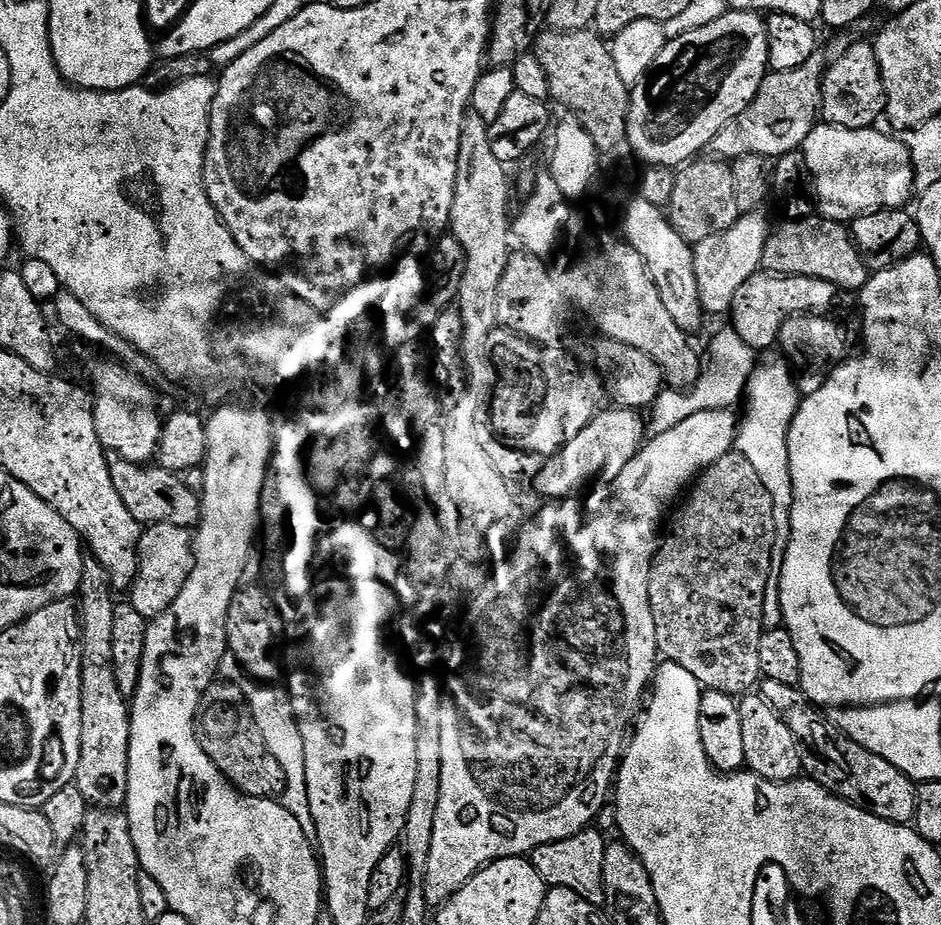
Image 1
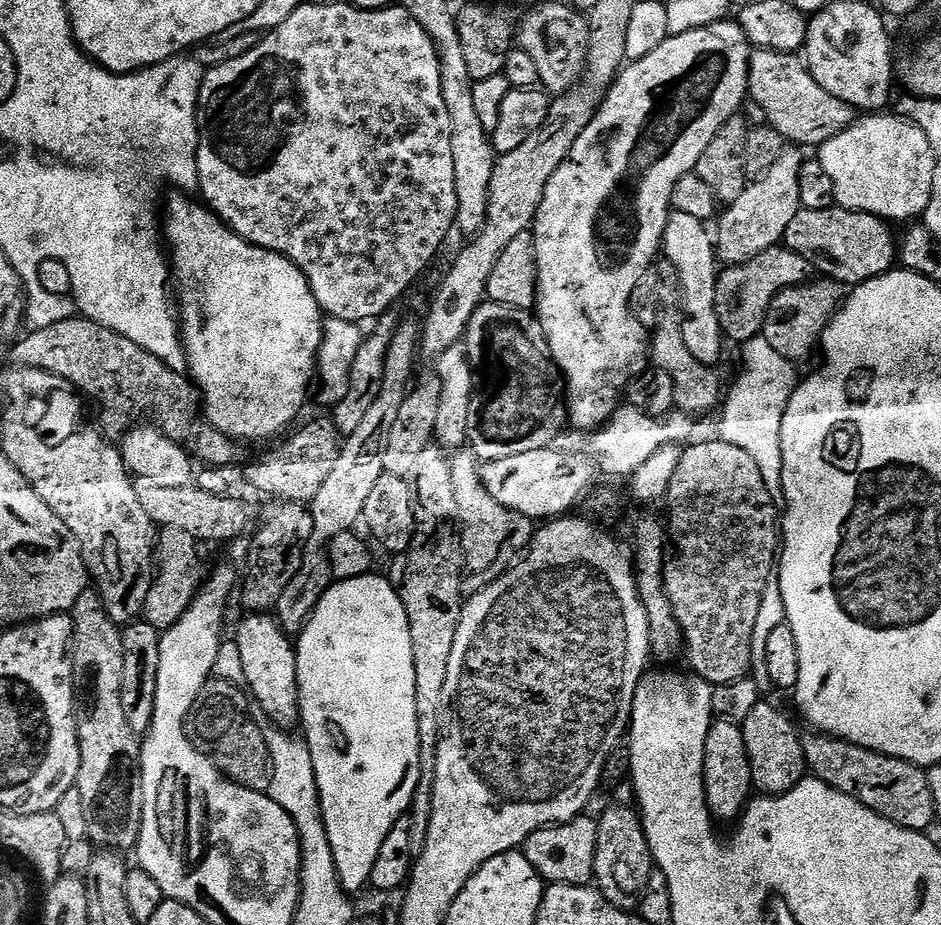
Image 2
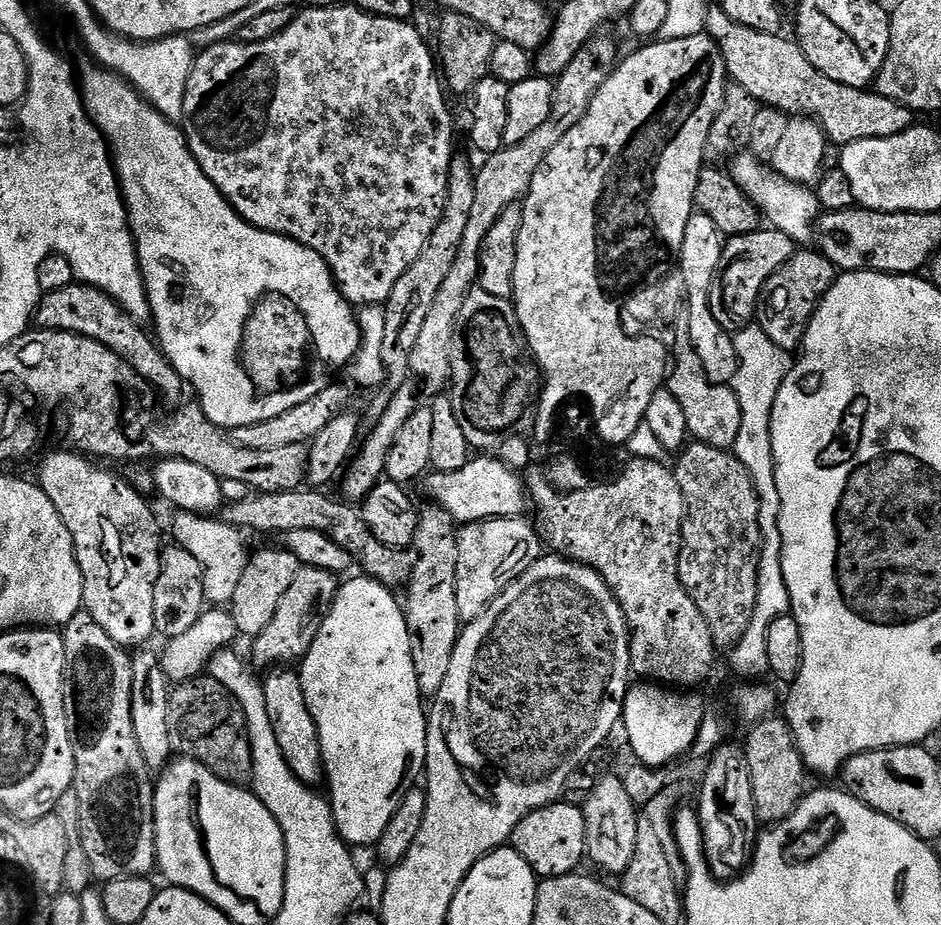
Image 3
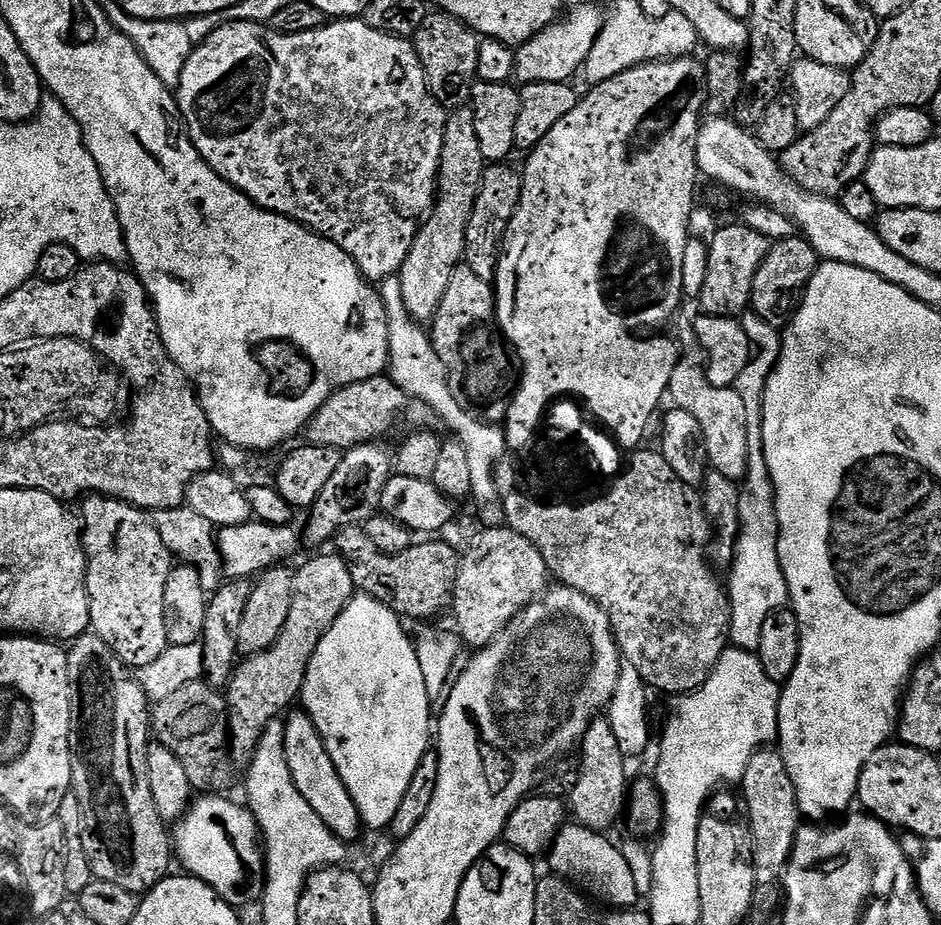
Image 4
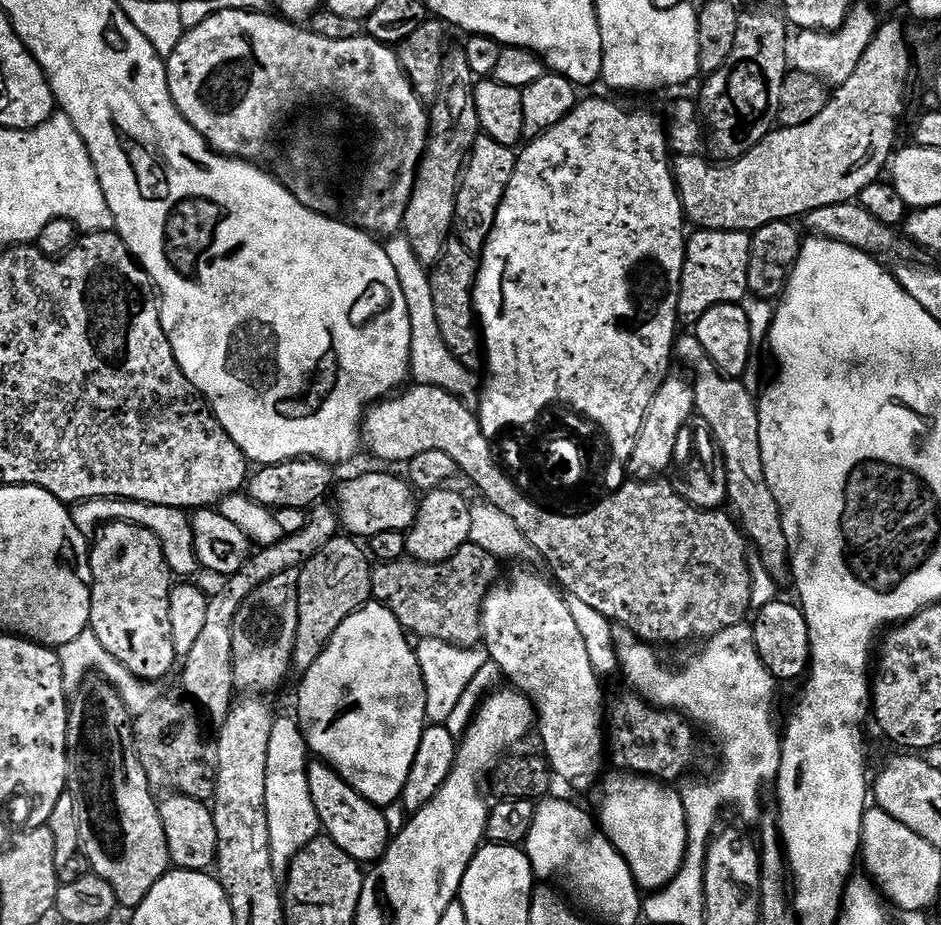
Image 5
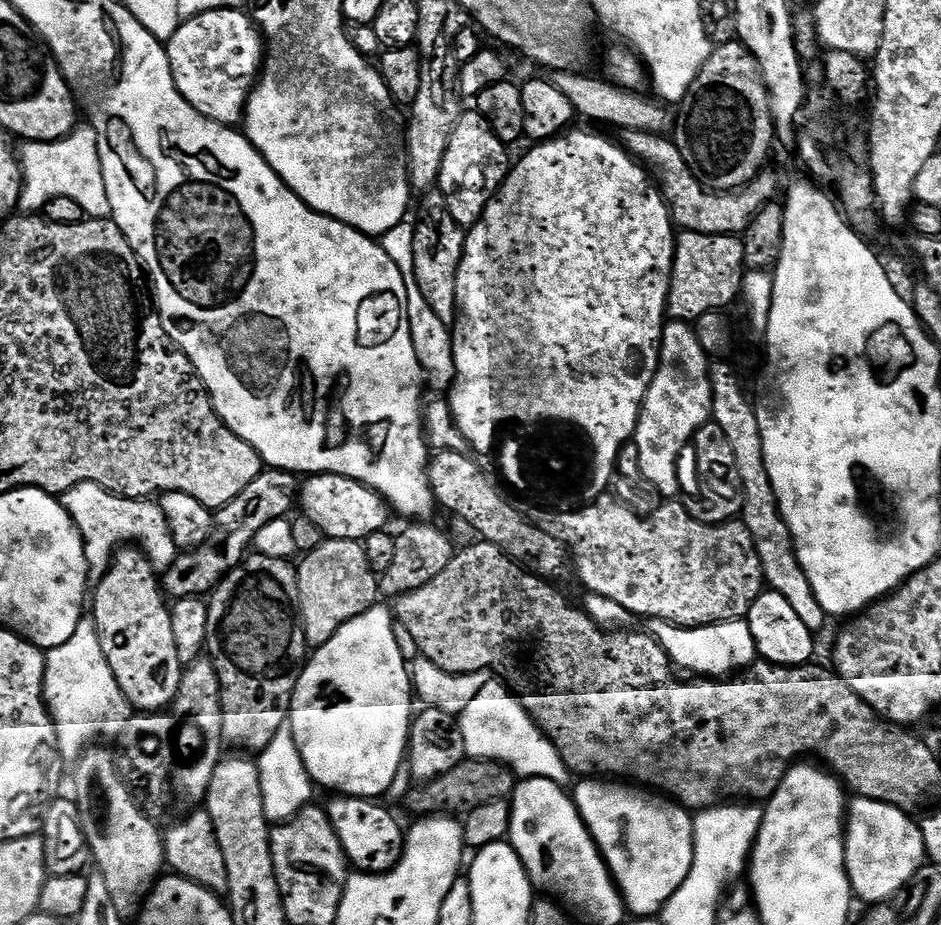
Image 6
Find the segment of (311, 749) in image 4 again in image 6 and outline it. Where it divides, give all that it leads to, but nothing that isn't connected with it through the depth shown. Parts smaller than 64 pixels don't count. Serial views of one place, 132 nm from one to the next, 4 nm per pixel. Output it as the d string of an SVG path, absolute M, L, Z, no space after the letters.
M340 794L326 804L326 811L353 869L373 874L388 872L404 857L405 829L400 829L399 822L387 812L389 809L383 803Z

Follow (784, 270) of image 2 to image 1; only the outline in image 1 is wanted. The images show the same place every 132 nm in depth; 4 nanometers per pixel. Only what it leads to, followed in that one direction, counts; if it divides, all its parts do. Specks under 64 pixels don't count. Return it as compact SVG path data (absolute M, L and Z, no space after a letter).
M761 270L755 272L750 278L746 278L746 283L738 290L738 294L734 296L730 313L730 319L732 319L730 326L756 354L763 354L777 347L782 326L791 316L827 316L833 311L831 309L832 303L839 296L842 296L841 289L834 287L834 285L822 278Z

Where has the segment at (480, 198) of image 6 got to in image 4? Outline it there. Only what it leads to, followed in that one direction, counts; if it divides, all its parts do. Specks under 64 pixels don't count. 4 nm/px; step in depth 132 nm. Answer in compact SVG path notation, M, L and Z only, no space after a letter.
M492 162L485 167L478 198L474 202L474 214L470 214L470 222L466 226L463 263L468 264L470 270L474 270L474 274L478 274L478 278L487 284L492 284L496 279L504 235L508 233L508 223L516 212L524 185L523 175L517 169L515 172L510 165L508 162Z

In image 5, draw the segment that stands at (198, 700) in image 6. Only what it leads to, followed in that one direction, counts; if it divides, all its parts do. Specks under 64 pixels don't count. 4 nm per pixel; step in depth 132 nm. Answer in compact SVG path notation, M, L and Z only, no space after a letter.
M321 502L311 509L308 524L302 526L302 530L298 530L298 534L285 536L283 540L279 540L277 544L272 544L269 548L260 548L246 561L240 572L235 572L232 576L227 577L221 583L224 585L216 593L213 591L209 595L202 635L197 638L195 645L190 649L190 654L183 657L182 660L182 668L184 664L184 688L182 687L182 692L196 705L197 709L203 710L206 716L206 711L208 711L209 718L214 722L213 725L223 724L224 719L230 714L234 697L238 692L232 673L232 639L234 638L234 618L238 614L242 602L246 602L246 598L250 598L252 591L258 586L262 586L262 582L274 578L274 574L286 574L286 570L291 568L297 570L303 568L304 564L310 562L310 558L314 558L314 554L318 554L318 550L322 550L322 546L326 546L326 542L333 540L340 531L340 518L335 507L331 503Z

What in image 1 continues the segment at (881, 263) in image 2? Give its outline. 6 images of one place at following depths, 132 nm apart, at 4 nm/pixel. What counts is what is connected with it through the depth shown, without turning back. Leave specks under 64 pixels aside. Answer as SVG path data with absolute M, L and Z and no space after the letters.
M810 216L807 220L785 219L785 224L775 225L764 251L763 267L769 272L802 274L822 278L845 293L859 293L868 284L870 269L861 254L851 231L843 223Z

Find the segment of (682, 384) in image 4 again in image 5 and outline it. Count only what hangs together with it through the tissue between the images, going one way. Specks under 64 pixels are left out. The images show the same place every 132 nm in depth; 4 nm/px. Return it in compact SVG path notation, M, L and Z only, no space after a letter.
M695 334L677 335L674 356L692 371L690 383L694 402L696 403L695 415L701 416L705 420L707 431L711 432L713 440L716 441L717 448L720 449L722 463L726 470L726 482L728 483L729 505L736 507L734 511L735 519L738 521L749 545L756 547L759 563L764 564L766 570L777 582L783 581L783 576L787 577L790 572L790 541L786 530L782 530L782 518L778 510L778 502L766 482L766 470L762 466L762 446L758 438L758 400L755 395L740 380L729 380L726 376L721 376L720 371L710 362L706 350L702 350L702 342L698 342Z

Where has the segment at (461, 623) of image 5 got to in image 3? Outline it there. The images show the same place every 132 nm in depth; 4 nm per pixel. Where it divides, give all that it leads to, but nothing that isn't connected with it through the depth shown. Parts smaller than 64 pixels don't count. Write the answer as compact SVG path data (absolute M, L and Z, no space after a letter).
M303 487L295 488L289 492L261 492L250 494L242 502L233 504L225 503L222 508L223 523L232 528L252 532L277 532L283 534L290 530L318 530L327 534L331 540L338 542L346 554L350 554L365 577L377 580L385 588L393 590L398 586L407 585L412 576L413 557L407 551L397 550L390 546L382 546L374 534L366 526L366 522L360 520L359 507L345 502L343 499L331 500L324 496L323 491L307 490Z

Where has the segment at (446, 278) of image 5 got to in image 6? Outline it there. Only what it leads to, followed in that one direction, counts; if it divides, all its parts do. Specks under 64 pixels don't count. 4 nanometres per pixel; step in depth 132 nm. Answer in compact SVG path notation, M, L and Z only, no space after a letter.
M439 190L423 193L420 204L420 220L415 221L414 234L414 278L418 282L418 290L422 290L422 298L430 305L430 310L442 318L449 326L456 322L456 279L458 266L464 257L465 229L450 214L450 206Z

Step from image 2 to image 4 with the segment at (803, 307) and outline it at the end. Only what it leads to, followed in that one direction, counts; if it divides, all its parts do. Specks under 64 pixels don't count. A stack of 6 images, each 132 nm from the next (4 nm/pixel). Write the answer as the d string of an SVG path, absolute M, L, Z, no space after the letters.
M797 234L785 240L775 241L769 247L762 266L758 266L758 274L754 274L754 286L752 287L751 311L757 312L770 326L785 329L792 319L796 305L800 303L802 289L808 285L810 278L818 267L818 257L814 246Z

